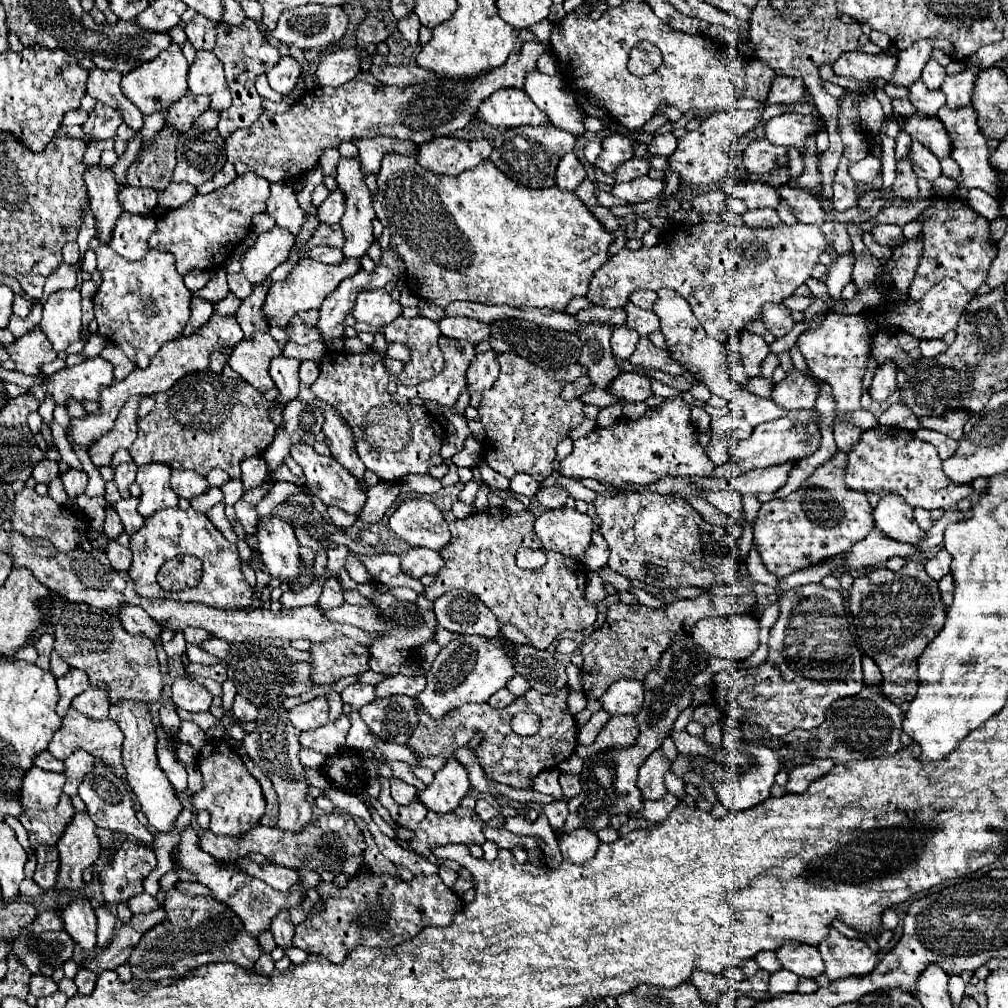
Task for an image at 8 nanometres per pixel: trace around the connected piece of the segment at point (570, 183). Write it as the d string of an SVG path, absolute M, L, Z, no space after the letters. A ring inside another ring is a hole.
M568 153L560 159L556 169L556 185L564 191L574 191L586 177L586 171L574 153Z

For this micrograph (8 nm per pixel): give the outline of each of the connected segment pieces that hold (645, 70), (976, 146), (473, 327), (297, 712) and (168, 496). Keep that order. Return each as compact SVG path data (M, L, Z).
M638 43L632 51L630 51L630 63L628 63L628 71L632 71L634 75L648 75L652 71L656 71L656 67L660 67L662 59L660 59L660 51L652 45L652 43Z
M942 107L938 111L940 121L946 125L946 131L952 137L952 159L960 165L960 177L958 183L966 189L970 187L978 187L982 191L986 191L988 195L1000 197L1000 173L992 171L992 163L988 163L988 155L990 155L990 147L988 147L988 139L986 135L978 129L976 125L976 111L972 107L962 107L962 109L948 109Z
M442 317L438 321L442 335L452 339L462 339L470 343L480 343L490 337L490 329L486 323L480 323L476 319L466 317Z
M316 697L308 703L296 705L294 709L290 709L290 721L296 729L300 731L312 731L318 729L326 723L328 719L328 709L326 709L326 699L324 697Z
M146 463L138 467L136 483L142 489L138 511L144 517L150 517L154 511L162 507L176 507L178 495L172 491L168 479L170 479L172 467L162 463Z

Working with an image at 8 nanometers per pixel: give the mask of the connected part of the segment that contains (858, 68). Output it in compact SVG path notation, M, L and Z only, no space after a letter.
M846 51L832 63L832 69L838 77L860 79L860 81L862 79L872 81L876 77L890 81L894 67L896 67L896 57L888 55L886 51L878 55L868 55L862 51Z

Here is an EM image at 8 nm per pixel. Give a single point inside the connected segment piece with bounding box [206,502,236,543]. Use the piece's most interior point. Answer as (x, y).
(216, 514)

